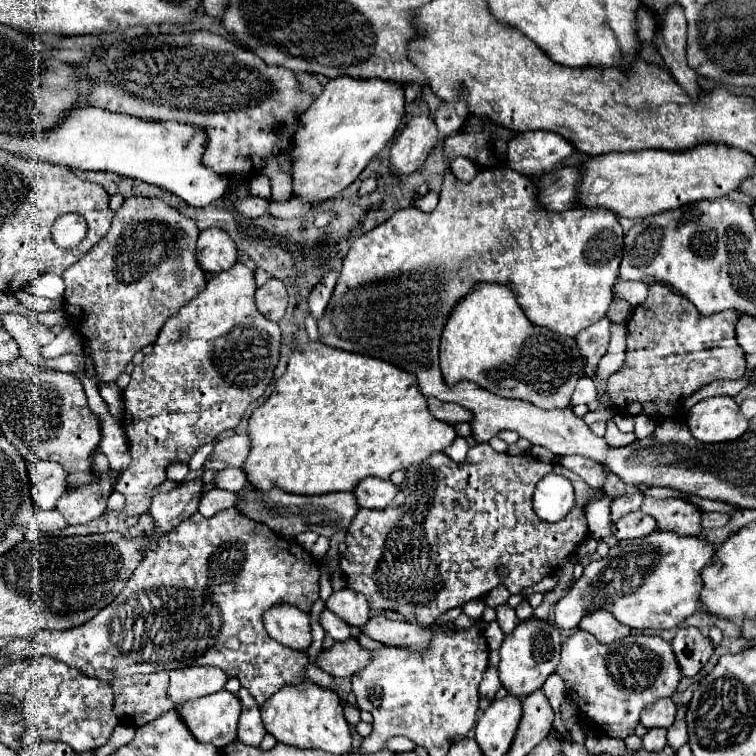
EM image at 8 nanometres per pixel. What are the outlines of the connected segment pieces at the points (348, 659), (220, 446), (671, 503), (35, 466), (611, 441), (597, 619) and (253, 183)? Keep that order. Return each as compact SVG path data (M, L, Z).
M350 638L344 642L334 642L328 650L320 650L316 666L330 676L352 676L368 664L368 658L368 650L364 650L356 638Z
M234 434L224 438L216 444L214 452L206 460L204 468L224 470L224 468L242 468L250 452L250 436L248 434Z
M644 498L642 512L656 518L658 528L674 530L684 536L698 536L700 534L700 510L692 504L676 498Z
M32 462L28 464L34 504L40 510L52 510L56 500L68 490L68 470L60 462Z
M608 420L608 422L606 422L606 436L604 436L604 440L608 442L608 446L632 444L632 442L630 442L630 434L622 434L622 432L616 428L614 420Z
M596 610L592 614L586 614L580 620L580 630L594 634L600 642L614 642L630 634L630 628L620 624L608 610Z
M258 174L256 178L250 180L250 192L254 196L260 196L260 198L266 198L270 200L270 192L272 192L272 180L264 174Z

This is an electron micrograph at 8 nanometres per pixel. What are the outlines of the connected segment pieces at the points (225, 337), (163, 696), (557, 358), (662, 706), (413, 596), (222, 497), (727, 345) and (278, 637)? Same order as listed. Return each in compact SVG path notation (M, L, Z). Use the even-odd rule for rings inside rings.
M236 262L230 270L224 270L224 272L216 272L212 274L212 278L208 280L206 288L196 296L192 298L180 312L172 314L166 324L162 326L156 342L154 342L154 350L150 356L144 356L144 360L134 366L134 372L132 372L132 380L130 384L126 386L124 390L124 416L122 416L122 424L124 424L124 430L126 430L126 436L128 436L128 442L130 442L130 454L132 454L132 462L130 466L120 474L120 480L116 484L116 490L122 492L122 494L146 494L150 492L152 488L160 486L162 482L166 482L166 468L170 464L188 464L188 460L192 458L192 454L208 444L208 442L214 442L224 430L228 428L236 428L246 412L246 408L256 402L264 390L268 388L270 380L272 380L272 374L274 374L274 368L278 364L278 358L280 358L280 326L268 318L264 318L260 314L260 310L256 308L256 302L254 302L254 294L256 294L256 282L254 282L254 272L242 264L242 262Z
M168 672L138 674L128 678L116 678L114 690L114 714L120 724L144 726L152 718L168 712L174 704L168 700Z
M478 282L478 284L474 284L474 286L470 288L468 294L464 294L464 296L456 302L456 306L452 308L452 312L450 312L448 320L446 320L446 326L444 326L442 338L440 338L440 368L442 368L442 376L444 376L444 380L446 380L448 384L456 384L456 382L460 382L460 380L470 380L470 382L478 384L480 388L486 388L486 390L490 390L490 392L502 396L502 398L526 400L526 402L536 404L538 408L566 408L566 406L570 404L570 396L572 396L572 392L574 392L574 388L576 388L578 378L584 376L586 358L580 354L580 348L578 348L578 344L576 344L574 338L556 334L556 332L552 332L552 330L548 330L548 328L544 328L544 326L536 326L536 324L528 322L526 314L524 314L522 308L518 306L518 302L516 302L516 298L514 298L514 294L512 294L512 290L510 290L508 286L504 286L504 284Z
M660 698L644 708L640 722L646 728L668 728L672 726L674 716L676 716L676 704L670 698Z
M488 442L474 444L462 464L448 458L448 466L444 466L444 454L434 454L424 464L408 468L400 492L388 508L358 510L348 526L348 548L340 556L340 570L344 572L348 588L362 592L372 610L396 610L412 624L430 626L444 612L486 596L498 584L506 586L510 594L518 594L522 588L554 574L576 546L588 538L584 508L590 500L602 496L606 496L604 490L590 488L578 474L558 462L544 464L530 454L510 456L506 452L494 452ZM550 472L566 476L576 496L576 506L564 520L554 524L540 520L532 510L534 488L538 480Z
M212 488L212 490L206 492L204 498L200 500L198 512L200 512L202 516L209 518L217 512L220 512L220 510L232 508L234 502L236 502L236 494L226 492L226 490L220 490L220 488Z
M662 284L650 286L652 290L646 302L636 306L628 320L626 360L624 366L608 378L608 392L620 412L630 416L646 414L658 422L672 416L674 406L698 388L718 378L742 378L746 358L736 340L734 326L740 318L736 310L704 316L688 298L674 294L672 288Z
M276 604L264 612L264 626L270 638L292 650L306 650L312 642L310 614L290 604Z

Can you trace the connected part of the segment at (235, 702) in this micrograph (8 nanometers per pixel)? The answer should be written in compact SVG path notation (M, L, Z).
M228 690L176 706L196 740L224 748L236 740L236 726L242 712L240 700Z

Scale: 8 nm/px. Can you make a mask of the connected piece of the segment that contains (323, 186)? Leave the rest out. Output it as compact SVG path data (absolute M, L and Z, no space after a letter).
M338 76L324 86L324 92L318 100L306 110L306 114L298 122L298 130L294 134L294 150L288 154L292 162L292 180L294 194L302 196L308 202L324 202L328 198L338 196L346 186L350 186L366 164L392 140L400 122L404 120L404 86L388 80L362 80L352 76Z

